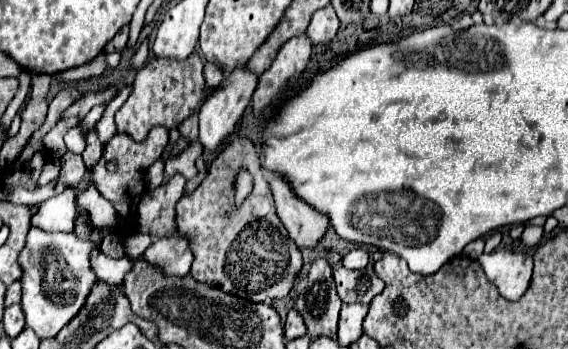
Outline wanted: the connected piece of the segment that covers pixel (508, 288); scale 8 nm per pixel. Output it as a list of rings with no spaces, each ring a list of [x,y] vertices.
[[[498,249],[484,253],[478,263],[484,267],[486,277],[494,283],[504,299],[516,301],[524,295],[532,277],[532,257],[526,253],[512,253],[508,249]]]

